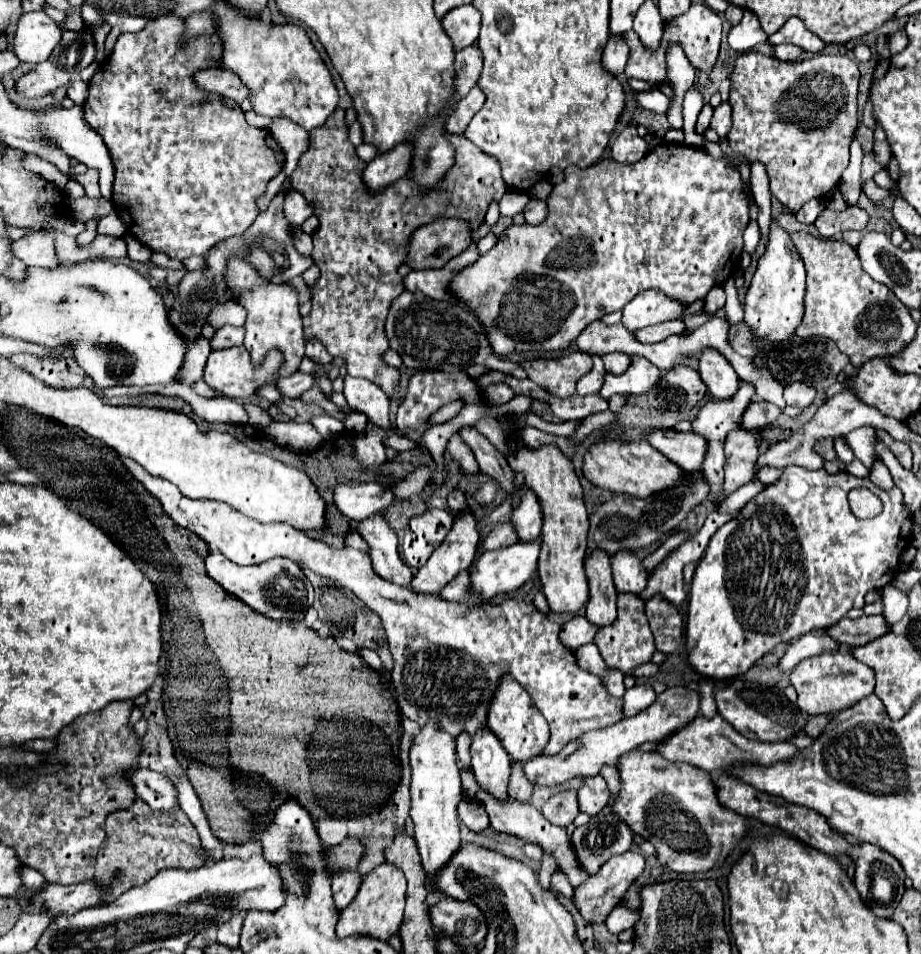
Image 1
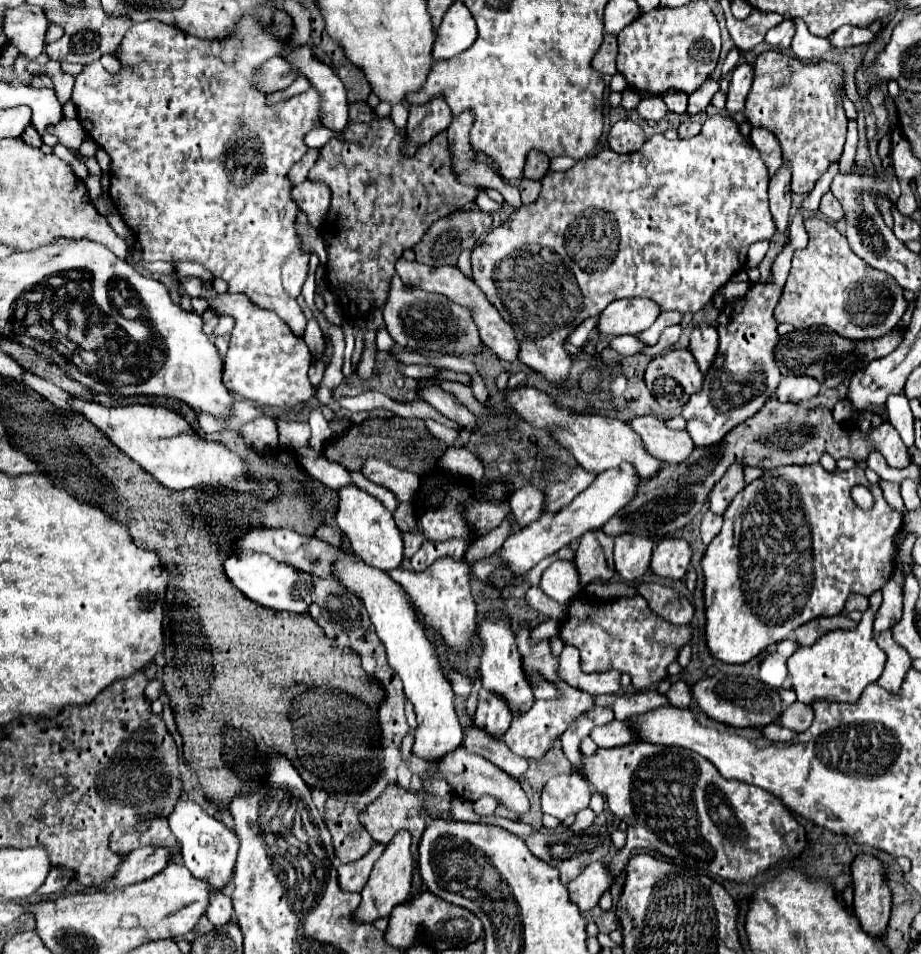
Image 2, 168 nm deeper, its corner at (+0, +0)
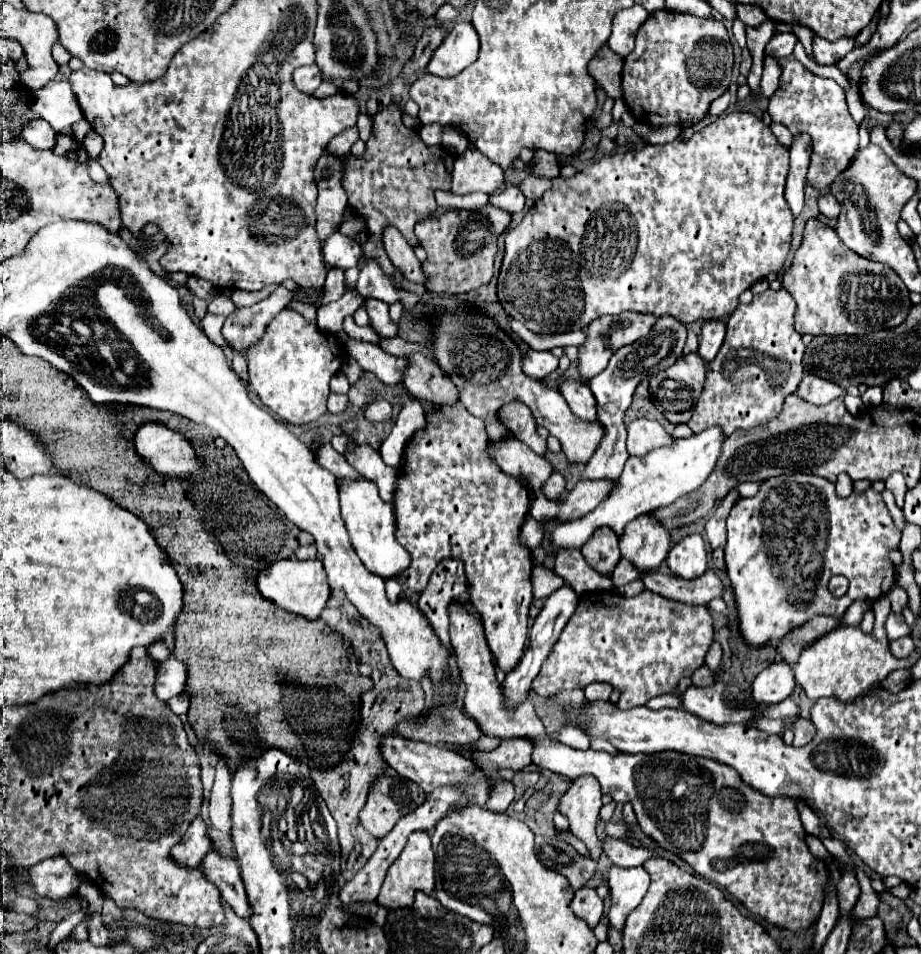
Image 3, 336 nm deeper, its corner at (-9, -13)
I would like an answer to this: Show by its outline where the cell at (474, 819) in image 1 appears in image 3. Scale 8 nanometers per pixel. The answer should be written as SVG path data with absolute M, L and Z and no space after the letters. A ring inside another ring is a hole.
M500 781L492 789L492 795L490 795L490 799L488 799L488 803L484 807L488 811L494 811L494 813L506 813L508 805L512 803L512 799L514 799L514 787L512 787L512 783Z

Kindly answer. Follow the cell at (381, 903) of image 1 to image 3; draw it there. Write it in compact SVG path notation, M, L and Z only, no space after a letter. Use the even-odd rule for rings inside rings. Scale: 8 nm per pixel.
M416 831L408 837L404 851L400 853L400 857L388 869L388 875L384 879L384 885L380 889L376 903L386 907L386 909L412 907L416 891L422 891L426 895L434 891L434 853L432 853L430 837L428 837L426 831Z

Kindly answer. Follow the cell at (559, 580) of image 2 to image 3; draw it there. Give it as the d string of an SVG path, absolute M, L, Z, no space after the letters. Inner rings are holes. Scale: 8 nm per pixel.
M540 565L532 571L532 585L534 585L534 597L536 599L546 599L550 597L556 589L560 589L562 585L566 585L566 581L562 577L556 577L552 573L552 569Z

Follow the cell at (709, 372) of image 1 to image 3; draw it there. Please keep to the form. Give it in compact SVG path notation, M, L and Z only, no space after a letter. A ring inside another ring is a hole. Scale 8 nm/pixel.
M712 321L712 323L704 323L702 327L702 337L700 337L700 349L698 355L710 363L716 353L720 351L722 343L724 343L724 333L726 333L726 325L720 321Z

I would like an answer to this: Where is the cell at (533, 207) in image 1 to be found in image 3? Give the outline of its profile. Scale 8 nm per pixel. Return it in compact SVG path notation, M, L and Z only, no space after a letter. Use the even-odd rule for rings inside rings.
M528 175L522 185L520 185L520 191L524 193L526 199L532 199L532 201L538 201L550 187L550 181L548 179L540 179L540 177L534 177L534 175Z

